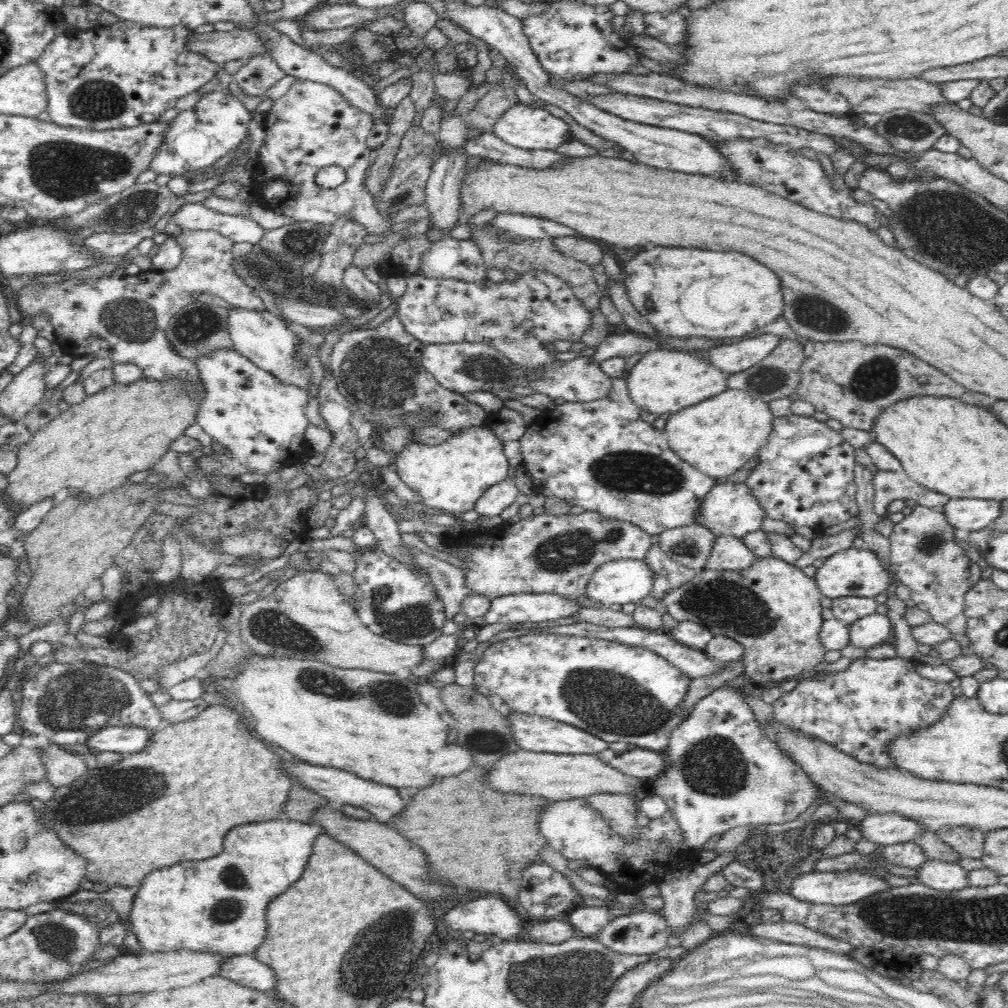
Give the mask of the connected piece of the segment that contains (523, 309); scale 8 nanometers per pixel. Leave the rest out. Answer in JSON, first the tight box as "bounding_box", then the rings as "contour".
{"bounding_box":[395,270,613,402],"contour":[[[530,270],[513,281],[502,282],[493,282],[488,278],[466,282],[412,275],[408,278],[406,292],[398,301],[395,314],[402,319],[408,334],[425,345],[468,342],[483,343],[496,348],[515,365],[534,369],[534,378],[530,380],[528,387],[533,388],[535,392],[547,394],[552,399],[564,398],[566,402],[592,402],[597,398],[606,398],[610,392],[613,378],[604,374],[600,369],[600,363],[594,363],[589,356],[561,361],[544,347],[546,343],[554,345],[559,340],[579,342],[592,327],[592,313],[574,295],[572,287],[554,274]]]}

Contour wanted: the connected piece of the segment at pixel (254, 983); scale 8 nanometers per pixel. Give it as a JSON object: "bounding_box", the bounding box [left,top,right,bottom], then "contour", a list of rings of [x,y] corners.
{"bounding_box":[218,953,278,993],"contour":[[[254,953],[225,958],[218,975],[267,993],[272,993],[278,982],[276,972],[258,961]]]}

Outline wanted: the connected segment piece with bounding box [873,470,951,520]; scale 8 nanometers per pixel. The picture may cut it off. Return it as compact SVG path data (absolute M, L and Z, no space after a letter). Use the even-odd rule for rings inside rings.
M903 470L896 472L875 473L873 483L875 486L874 510L880 520L888 516L886 507L892 500L915 500L917 504L939 510L951 498L930 490L918 482L911 480Z

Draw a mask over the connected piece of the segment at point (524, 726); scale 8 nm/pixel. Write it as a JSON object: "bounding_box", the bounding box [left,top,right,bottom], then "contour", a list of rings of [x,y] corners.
{"bounding_box":[506,713,609,754],"contour":[[[514,713],[506,717],[510,721],[511,734],[522,750],[536,753],[592,754],[609,750],[609,743],[565,722],[552,721],[537,715]]]}

